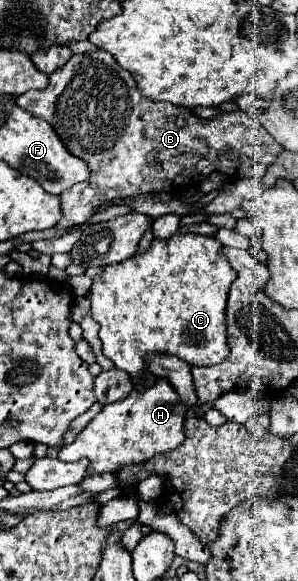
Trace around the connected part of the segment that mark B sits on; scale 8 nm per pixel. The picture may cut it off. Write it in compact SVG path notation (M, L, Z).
M96 49L88 55L74 55L68 65L60 67L56 73L50 75L50 85L44 91L28 91L16 99L16 103L34 113L40 119L46 119L60 139L64 139L64 147L78 159L86 161L90 169L90 179L66 189L60 195L64 217L60 219L58 227L76 227L98 211L98 207L126 197L138 197L146 193L166 193L166 187L180 187L180 185L196 185L204 181L210 173L220 171L224 175L238 175L246 179L262 179L268 165L272 165L282 151L282 147L268 135L266 129L258 125L256 119L248 117L244 111L230 111L220 113L212 119L200 119L184 107L156 103L144 97L136 87L136 81L126 69L116 65L116 59Z

